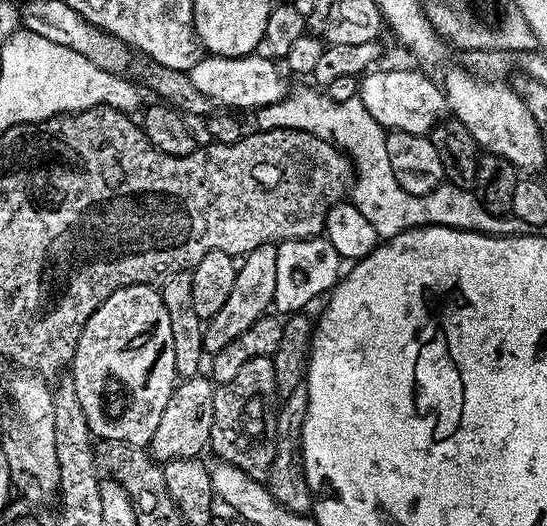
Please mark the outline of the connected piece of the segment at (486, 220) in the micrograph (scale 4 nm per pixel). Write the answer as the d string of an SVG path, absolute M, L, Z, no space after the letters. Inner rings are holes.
M298 88L295 92L294 89L287 91L280 102L257 109L257 127L262 130L268 128L304 130L316 138L324 138L324 142L341 149L352 165L349 199L356 206L356 210L360 210L360 214L364 214L364 218L372 222L378 237L389 238L409 228L428 226L459 228L465 232L485 232L491 236L505 236L519 231L520 225L517 220L507 218L505 215L493 216L469 187L444 182L439 188L423 196L408 194L408 190L404 190L404 186L396 182L396 174L392 174L392 162L388 162L387 129L381 128L376 118L368 114L361 99L334 102L325 91L310 88Z

